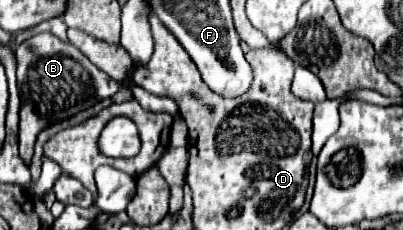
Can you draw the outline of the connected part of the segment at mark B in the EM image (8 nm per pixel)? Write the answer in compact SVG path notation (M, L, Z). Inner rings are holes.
M40 32L28 40L24 40L16 48L18 60L18 86L20 86L20 158L26 166L30 166L34 154L34 142L38 134L62 122L80 110L94 106L104 98L112 98L120 84L112 80L108 74L98 70L76 46L70 42L62 42L52 32Z

